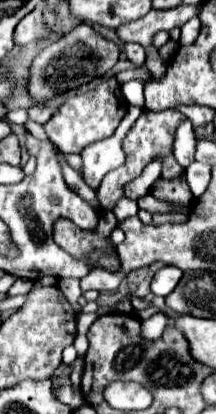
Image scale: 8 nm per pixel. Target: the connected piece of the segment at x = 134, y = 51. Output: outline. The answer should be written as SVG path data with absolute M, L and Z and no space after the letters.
M125 43L124 44L124 53L131 61L131 63L135 63L137 67L143 67L145 65L145 57L147 57L147 53L145 53L145 49L137 44L137 43Z

